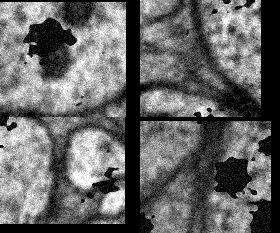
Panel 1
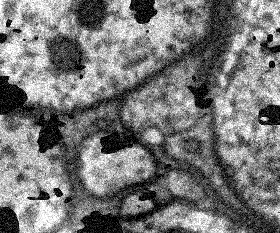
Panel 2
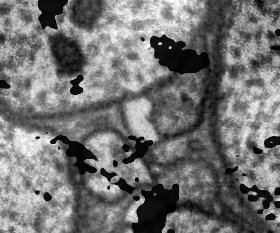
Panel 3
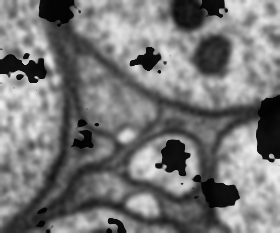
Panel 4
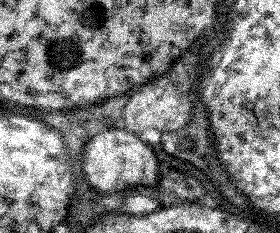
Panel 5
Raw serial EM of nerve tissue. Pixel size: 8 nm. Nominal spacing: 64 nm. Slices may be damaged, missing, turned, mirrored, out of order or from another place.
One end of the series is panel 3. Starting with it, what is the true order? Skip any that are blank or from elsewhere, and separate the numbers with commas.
3, 1, 4, 2, 5

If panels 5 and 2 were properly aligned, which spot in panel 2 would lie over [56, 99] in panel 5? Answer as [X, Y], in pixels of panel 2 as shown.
[59, 98]

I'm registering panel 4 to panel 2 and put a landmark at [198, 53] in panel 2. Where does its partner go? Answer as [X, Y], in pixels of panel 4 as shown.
[81, 53]

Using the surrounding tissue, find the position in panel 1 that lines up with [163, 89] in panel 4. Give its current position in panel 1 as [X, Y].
[100, 92]

